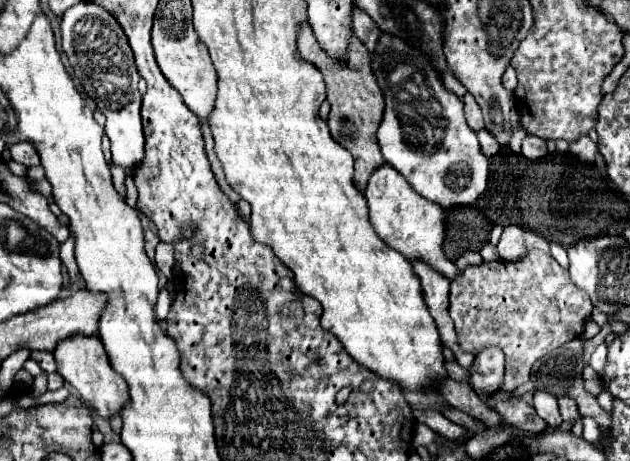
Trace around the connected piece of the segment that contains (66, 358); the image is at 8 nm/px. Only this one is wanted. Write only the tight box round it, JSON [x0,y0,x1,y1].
[54,334,128,390]

